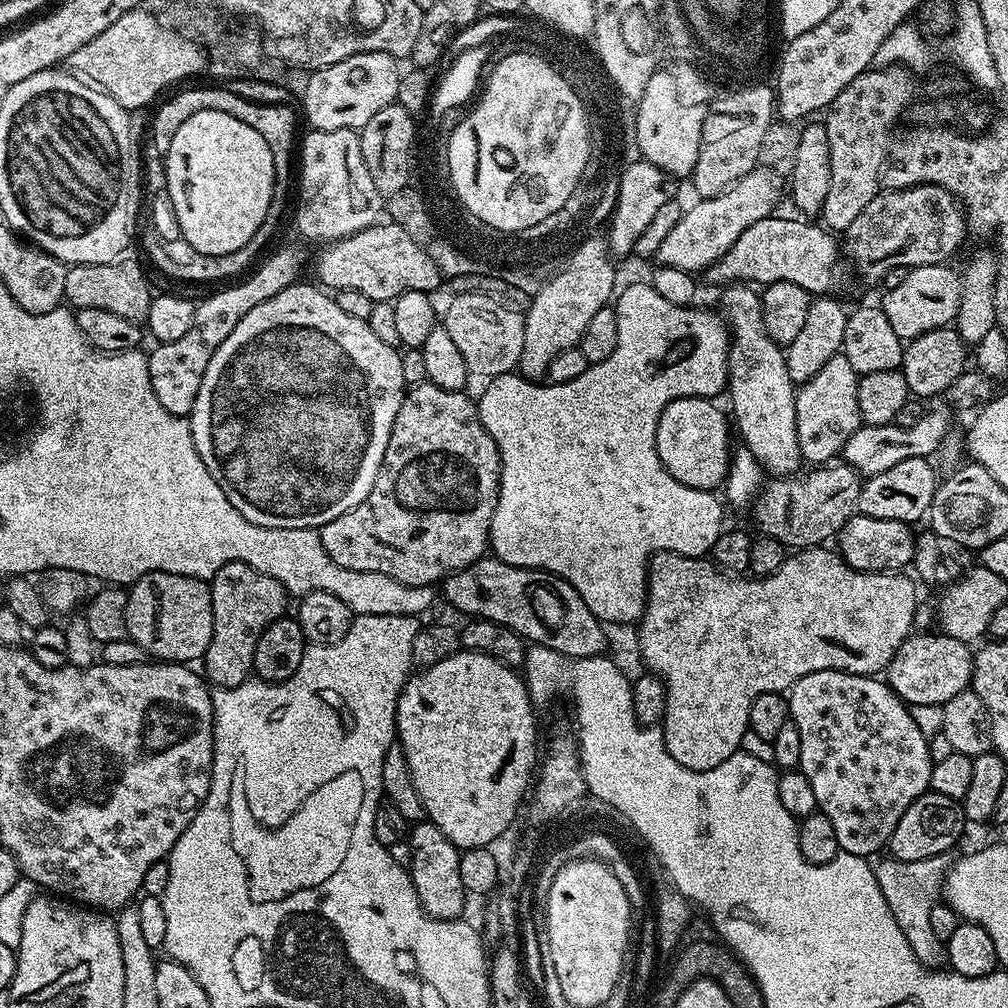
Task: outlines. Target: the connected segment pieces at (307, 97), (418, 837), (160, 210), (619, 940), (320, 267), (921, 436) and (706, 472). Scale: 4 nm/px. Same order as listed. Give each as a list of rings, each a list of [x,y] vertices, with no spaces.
[[[363,52],[342,58],[334,66],[315,69],[304,84],[302,116],[308,119],[307,127],[318,132],[364,128],[378,110],[396,103],[402,75],[402,68],[396,64],[399,64],[397,57],[385,52]]]
[[[431,822],[417,823],[411,829],[407,841],[413,852],[413,862],[408,871],[412,873],[414,890],[418,890],[418,902],[426,910],[426,914],[436,920],[461,919],[465,915],[464,900],[466,901],[462,874],[458,874],[461,849]]]
[[[227,86],[220,88],[184,88],[181,87],[177,96],[172,96],[160,109],[156,112],[156,117],[152,120],[152,148],[159,154],[167,154],[170,150],[170,142],[174,138],[178,126],[182,126],[182,122],[186,122],[186,118],[190,118],[190,114],[198,114],[202,110],[210,110],[217,108],[222,114],[230,114],[234,118],[238,118],[242,122],[246,122],[246,126],[251,126],[253,130],[258,130],[258,134],[262,134],[262,138],[266,141],[266,146],[270,146],[270,154],[274,154],[274,170],[276,171],[276,181],[274,182],[274,194],[270,202],[270,210],[266,210],[266,218],[262,222],[262,226],[258,226],[258,230],[254,234],[254,238],[250,238],[250,242],[246,242],[246,246],[242,246],[238,250],[234,250],[225,256],[211,256],[210,254],[202,254],[198,250],[194,250],[194,246],[190,246],[190,242],[186,242],[186,238],[180,232],[180,227],[176,221],[174,214],[174,206],[170,202],[170,198],[166,194],[160,194],[152,200],[152,233],[148,236],[148,256],[152,259],[152,264],[164,276],[169,276],[175,282],[183,282],[185,284],[211,284],[213,282],[228,282],[233,278],[240,278],[245,275],[261,259],[264,247],[272,240],[272,235],[280,228],[280,219],[284,216],[284,207],[288,204],[288,187],[294,184],[294,149],[298,144],[298,136],[296,140],[296,116],[298,120],[298,112],[292,108],[288,108],[287,103],[281,104],[260,104],[257,101],[250,101],[244,97],[240,97],[236,93],[232,93]]]
[[[572,858],[565,863],[550,886],[547,902],[548,933],[550,934],[550,954],[554,958],[554,974],[564,997],[564,1003],[586,1007],[595,999],[601,999],[612,987],[614,969],[628,954],[630,939],[628,931],[632,928],[634,909],[626,898],[618,878],[608,873],[602,862]]]
[[[377,222],[371,228],[364,228],[360,232],[355,232],[352,236],[346,236],[343,240],[332,242],[328,248],[316,260],[316,276],[325,289],[341,292],[342,290],[362,290],[366,298],[374,302],[391,302],[404,292],[418,290],[419,292],[435,293],[435,288],[442,284],[442,273],[438,265],[435,264],[430,254],[422,245],[415,241],[402,228],[393,222]]]
[[[947,407],[925,411],[924,416],[912,429],[903,429],[891,423],[882,426],[864,424],[846,442],[842,453],[843,463],[848,464],[861,477],[867,478],[874,474],[882,474],[882,470],[890,470],[890,466],[898,466],[898,462],[906,462],[906,458],[922,456],[931,457],[931,452],[940,448],[940,443],[948,436],[948,427],[952,424],[953,413]]]
[[[691,396],[690,398],[678,398],[674,402],[670,402],[662,410],[662,418],[656,420],[656,443],[654,445],[654,456],[655,459],[662,462],[662,466],[666,466],[666,470],[670,470],[670,474],[674,474],[674,478],[678,478],[678,482],[682,482],[682,486],[687,488],[697,488],[702,494],[711,493],[713,490],[719,489],[723,485],[724,480],[728,476],[728,468],[732,465],[732,454],[734,451],[734,443],[732,444],[732,436],[734,440],[734,432],[730,427],[729,417],[722,409],[716,405],[711,399],[702,396]]]

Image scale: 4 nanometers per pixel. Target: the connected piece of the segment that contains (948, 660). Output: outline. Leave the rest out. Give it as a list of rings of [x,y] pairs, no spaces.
[[[943,634],[916,635],[908,635],[902,646],[898,646],[886,669],[886,683],[909,706],[943,706],[950,702],[950,698],[954,698],[954,694],[962,694],[971,685],[973,649],[965,641],[955,640]]]

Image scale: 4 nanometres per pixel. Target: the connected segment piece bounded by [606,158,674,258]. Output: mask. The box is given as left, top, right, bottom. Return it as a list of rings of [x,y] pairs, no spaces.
[[[636,158],[632,164],[623,165],[619,181],[615,185],[616,209],[611,209],[610,223],[606,228],[606,247],[613,257],[631,257],[635,253],[642,230],[646,230],[647,224],[654,219],[654,214],[658,214],[659,208],[666,206],[666,202],[673,199],[672,184],[673,177],[649,160]]]

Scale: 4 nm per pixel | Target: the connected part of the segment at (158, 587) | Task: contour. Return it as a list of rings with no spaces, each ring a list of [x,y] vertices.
[[[151,572],[135,580],[127,589],[127,594],[126,630],[128,631],[128,639],[137,643],[149,657],[160,662],[188,664],[193,662],[192,660],[203,661],[214,630],[212,590],[209,581],[182,574]]]

